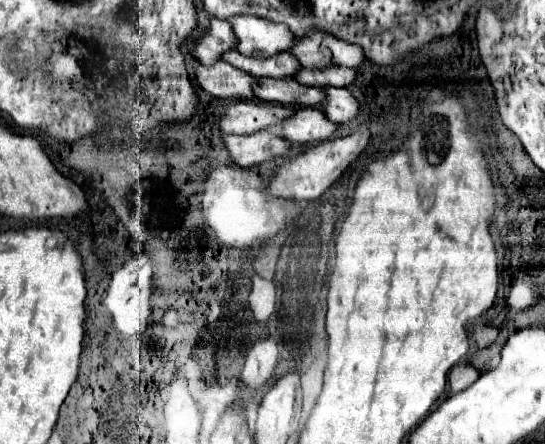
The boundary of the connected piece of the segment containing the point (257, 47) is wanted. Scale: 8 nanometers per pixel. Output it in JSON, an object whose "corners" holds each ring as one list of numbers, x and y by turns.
{"corners":[[232,16,230,24,236,34,236,50,244,56,272,56,274,52,286,52,294,40,288,26,266,18]]}

